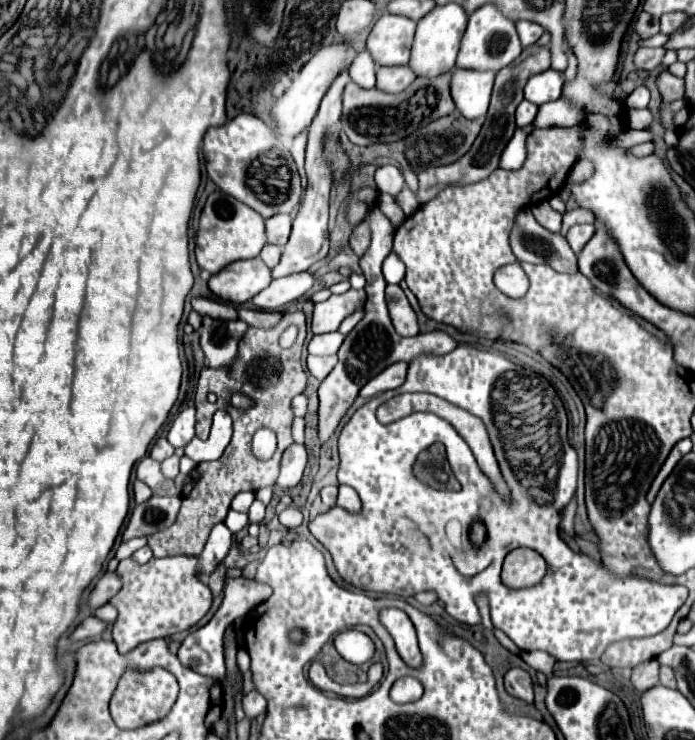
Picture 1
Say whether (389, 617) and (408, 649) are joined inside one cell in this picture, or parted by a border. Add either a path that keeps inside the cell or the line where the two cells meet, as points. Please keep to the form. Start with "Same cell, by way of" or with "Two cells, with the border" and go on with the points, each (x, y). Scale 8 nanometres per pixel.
Same cell, by way of (402, 632)

